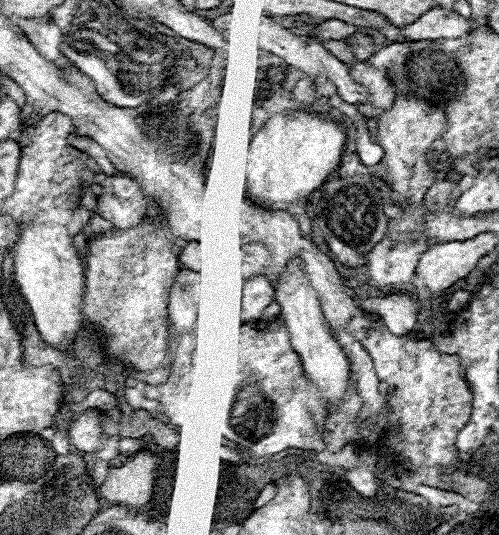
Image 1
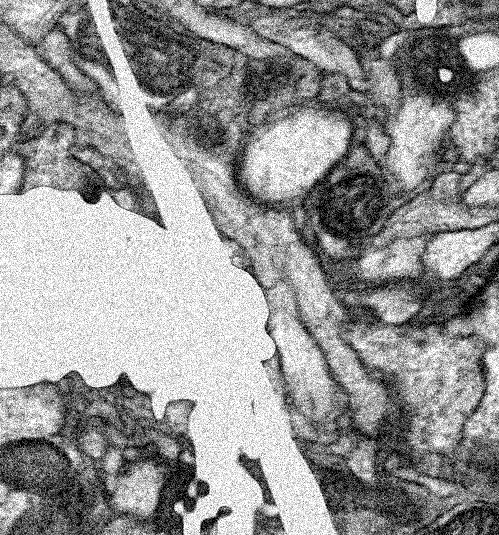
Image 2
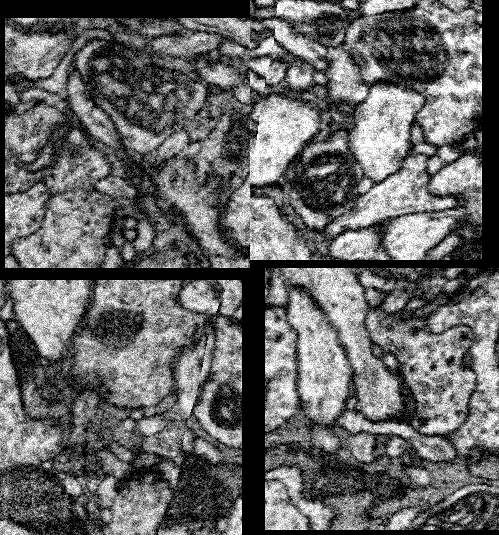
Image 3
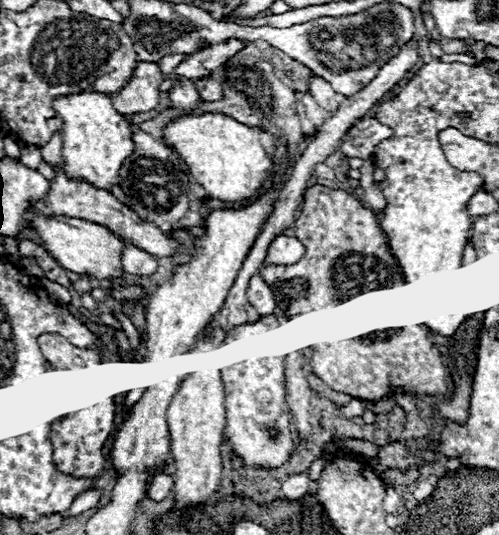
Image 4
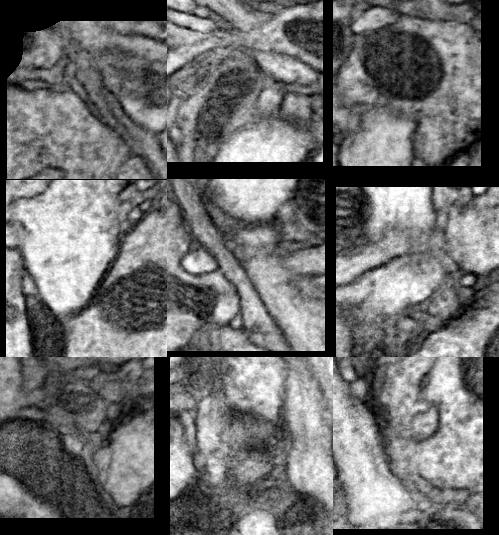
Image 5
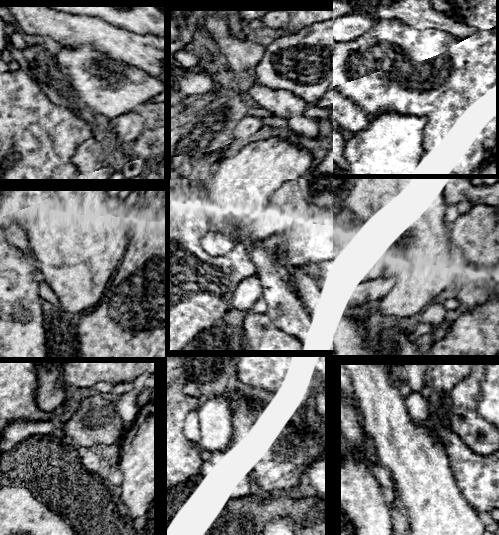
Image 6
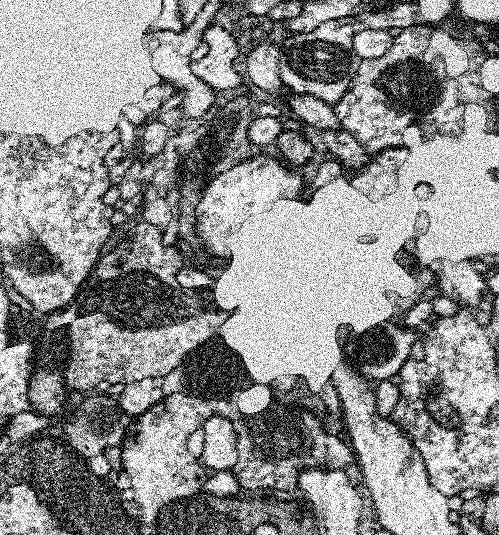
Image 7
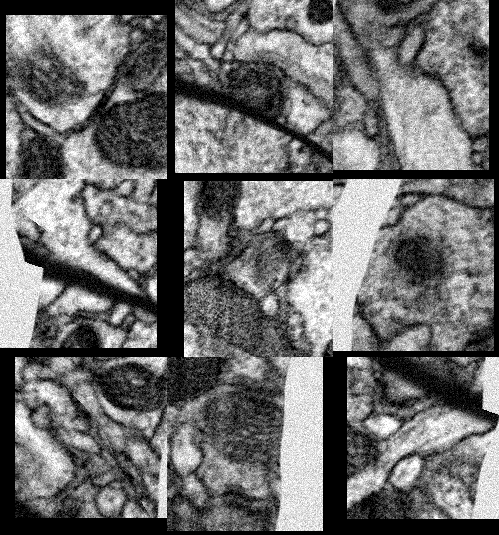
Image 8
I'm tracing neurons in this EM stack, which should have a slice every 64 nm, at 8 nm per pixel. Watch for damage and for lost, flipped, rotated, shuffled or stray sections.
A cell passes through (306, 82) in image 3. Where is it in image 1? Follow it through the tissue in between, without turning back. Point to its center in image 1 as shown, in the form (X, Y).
(326, 88)

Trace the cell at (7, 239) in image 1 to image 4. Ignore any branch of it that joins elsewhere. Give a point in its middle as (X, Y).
(482, 203)

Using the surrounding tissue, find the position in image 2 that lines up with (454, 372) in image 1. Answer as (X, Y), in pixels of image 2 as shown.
(469, 355)

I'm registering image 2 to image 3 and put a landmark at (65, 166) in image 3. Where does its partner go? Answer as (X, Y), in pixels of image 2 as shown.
(49, 136)

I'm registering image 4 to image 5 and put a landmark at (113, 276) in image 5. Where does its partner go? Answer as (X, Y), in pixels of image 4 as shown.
(383, 253)

